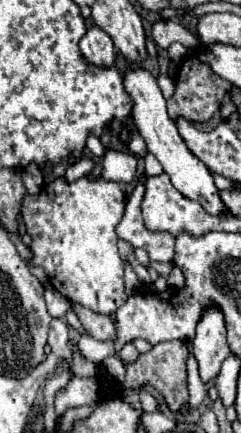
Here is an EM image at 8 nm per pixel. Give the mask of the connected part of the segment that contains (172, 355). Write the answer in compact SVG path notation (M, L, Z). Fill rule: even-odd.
M181 341L159 343L149 353L143 353L135 363L127 365L127 377L125 377L123 385L129 387L129 389L135 389L135 385L153 385L165 397L165 403L169 405L169 409L171 411L179 411L189 399L187 381L185 381L185 377L187 377L185 375L185 357L187 355L189 355L189 349L183 343L183 369L181 369Z

